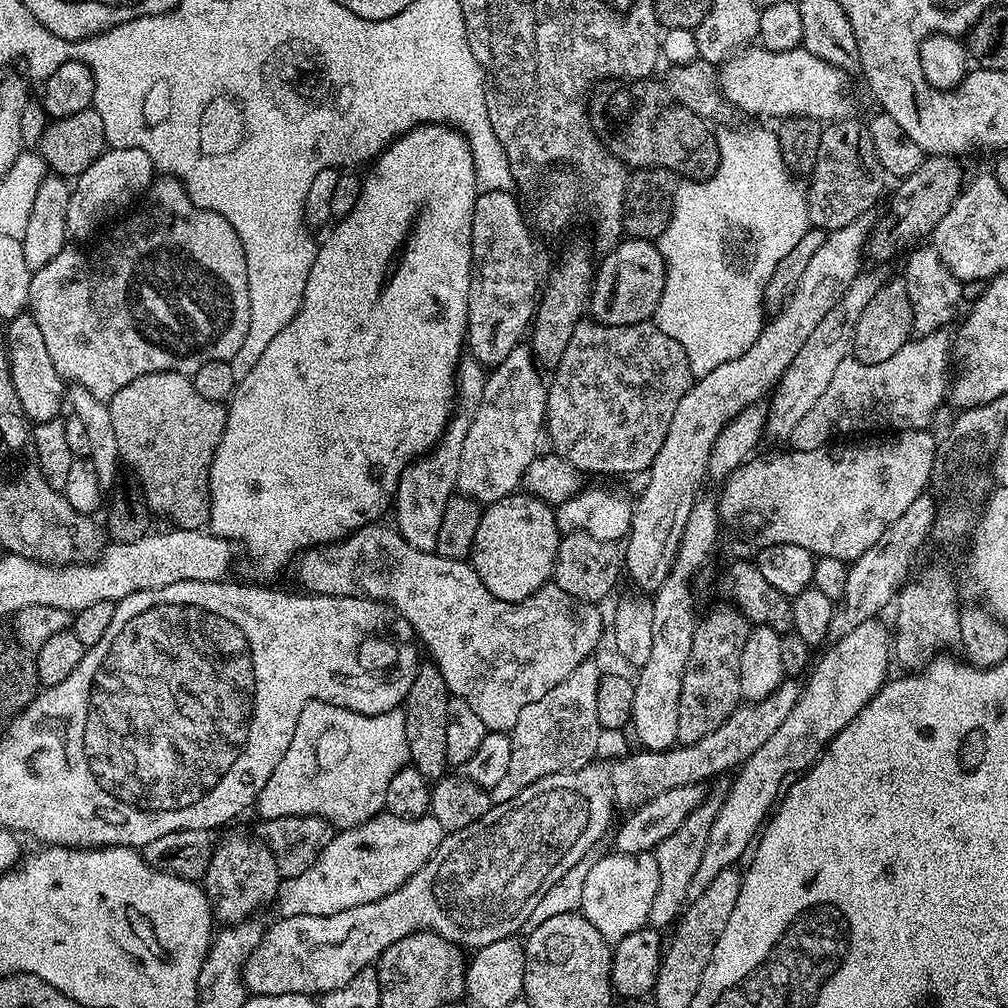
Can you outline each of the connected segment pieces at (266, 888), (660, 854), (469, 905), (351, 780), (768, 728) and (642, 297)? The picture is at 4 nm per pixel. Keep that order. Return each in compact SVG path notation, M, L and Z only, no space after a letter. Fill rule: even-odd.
M236 832L224 841L217 843L212 849L210 864L202 881L202 887L212 905L215 919L220 922L235 922L255 917L259 908L277 899L282 887L282 877L276 857L268 849L268 845L247 836L244 832Z
M705 798L693 812L686 817L674 834L670 834L665 841L657 845L654 851L660 881L658 894L654 894L654 902L650 906L648 924L653 928L667 929L667 924L673 925L689 901L688 891L694 872L702 863L702 854L706 851L706 841L710 838L710 826L714 826L714 818L720 813L721 801L719 799Z
M504 820L500 826L496 826L496 830L494 826L488 827L492 832L488 832L488 836L476 836L480 844L472 848L476 856L468 856L468 860L464 860L464 852L460 852L460 836L455 831L449 831L435 854L401 888L374 902L366 902L366 906L354 906L329 916L285 916L277 919L277 924L265 931L256 949L243 962L245 989L252 996L298 994L319 997L346 986L346 982L350 982L358 970L375 965L386 948L417 930L436 932L468 950L479 950L498 942L501 937L519 933L535 907L534 900L522 900L522 890L510 890L516 888L516 878L520 878L518 872L510 872L510 842L514 842L514 822L506 824ZM464 864L476 864L476 872L464 872Z
M312 700L299 712L299 718L292 730L290 747L282 756L281 762L267 779L268 792L276 792L276 810L270 812L274 817L310 816L310 810L342 808L342 792L370 792L370 758L376 752L390 752L392 766L405 767L408 760L408 743L405 734L405 718L401 709L392 709L382 715L368 716L360 712L346 710L344 707Z
M785 679L766 698L737 705L722 726L698 742L678 744L662 751L640 750L638 754L632 752L615 761L596 760L592 763L605 775L613 803L619 809L633 810L670 788L705 783L716 774L741 767L782 726L797 704L802 688L800 682Z
M624 238L616 248L603 253L602 260L592 278L587 315L592 315L591 319L597 325L605 324L604 328L608 330L651 321L651 316L660 308L660 300L666 294L668 282L669 265L659 247L651 240Z

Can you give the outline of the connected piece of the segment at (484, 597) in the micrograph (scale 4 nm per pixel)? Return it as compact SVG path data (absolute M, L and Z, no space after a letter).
M373 522L363 528L359 528L357 532L353 532L350 536L345 536L343 540L334 540L331 544L325 544L320 547L306 548L299 553L296 564L296 576L300 579L300 584L305 593L315 594L317 596L345 596L346 598L358 598L359 600L378 600L396 609L400 615L406 618L406 622L412 627L413 633L418 637L419 643L428 647L431 663L438 666L438 670L442 674L442 678L446 682L449 693L452 696L461 696L466 702L470 702L470 707L474 709L474 714L478 714L478 718L482 718L482 722L490 730L497 732L508 732L518 722L518 714L522 714L522 710L526 706L530 706L530 702L538 702L538 698L542 698L542 694L550 694L550 690L554 690L554 686L558 686L558 682L567 680L569 676L577 671L576 668L596 647L600 644L600 635L605 635L606 620L600 617L600 612L595 603L587 600L576 600L570 594L566 594L566 590L562 590L554 582L549 582L544 587L538 589L532 596L521 600L519 604L511 604L505 600L494 598L494 594L490 594L490 590L486 590L486 586L478 578L478 574L474 571L471 563L463 560L451 560L448 557L442 557L436 552L419 552L414 546L402 539L399 531L395 527L383 528L383 523Z

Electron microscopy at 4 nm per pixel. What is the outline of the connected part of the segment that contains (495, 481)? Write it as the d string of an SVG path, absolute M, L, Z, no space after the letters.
M515 348L491 369L485 379L483 397L472 416L466 442L463 443L457 489L461 495L486 506L513 495L523 483L526 468L540 452L538 446L544 436L546 414L526 414L520 406L520 386L492 384L491 381L496 376L506 376L506 370L508 376L510 372L516 374L520 362L524 360L535 363L535 355L529 349Z

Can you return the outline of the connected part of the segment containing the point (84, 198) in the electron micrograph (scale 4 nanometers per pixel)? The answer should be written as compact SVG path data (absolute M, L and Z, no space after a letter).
M137 147L106 149L79 175L72 186L67 208L67 230L73 238L88 237L116 208L141 197L152 183L156 167L144 150Z

